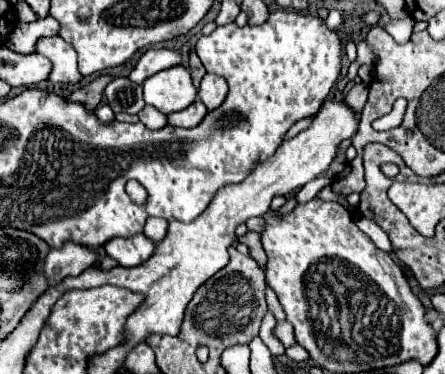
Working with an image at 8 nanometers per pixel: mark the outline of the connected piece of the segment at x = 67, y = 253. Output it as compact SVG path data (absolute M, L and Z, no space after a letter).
M65 244L63 248L53 248L43 266L43 274L49 284L61 282L65 276L79 276L85 268L95 264L95 252L79 244Z

